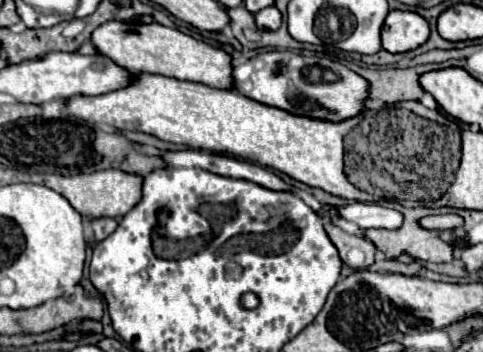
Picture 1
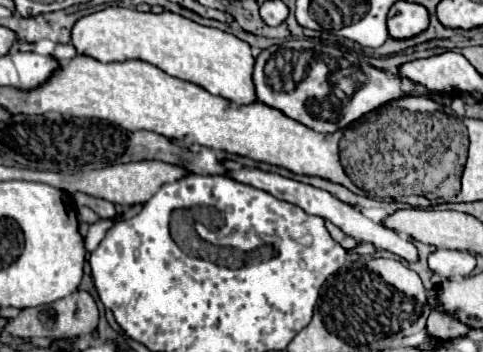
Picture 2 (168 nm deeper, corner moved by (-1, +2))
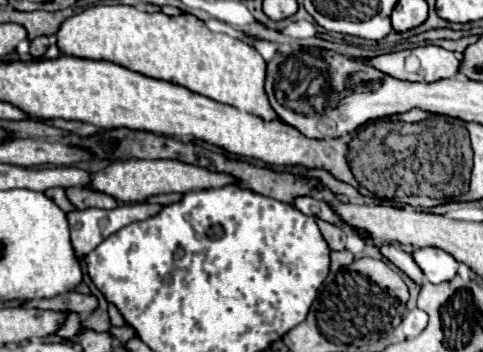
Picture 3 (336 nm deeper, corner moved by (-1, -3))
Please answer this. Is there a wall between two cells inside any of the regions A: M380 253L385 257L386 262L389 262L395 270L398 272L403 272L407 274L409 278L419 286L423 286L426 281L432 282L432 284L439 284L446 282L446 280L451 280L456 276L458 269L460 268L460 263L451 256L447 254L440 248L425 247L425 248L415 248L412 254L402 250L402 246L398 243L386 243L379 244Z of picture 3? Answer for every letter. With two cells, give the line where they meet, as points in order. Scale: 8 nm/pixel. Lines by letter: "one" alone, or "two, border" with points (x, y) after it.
A: two, border (411, 254), (412, 259), (426, 280)

